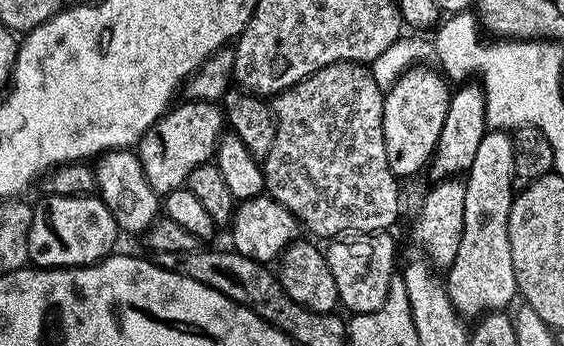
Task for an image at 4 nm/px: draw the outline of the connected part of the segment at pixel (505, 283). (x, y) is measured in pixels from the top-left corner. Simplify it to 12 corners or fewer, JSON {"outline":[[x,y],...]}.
{"outline":[[486,130],[443,279],[469,321],[519,295],[512,134]]}

